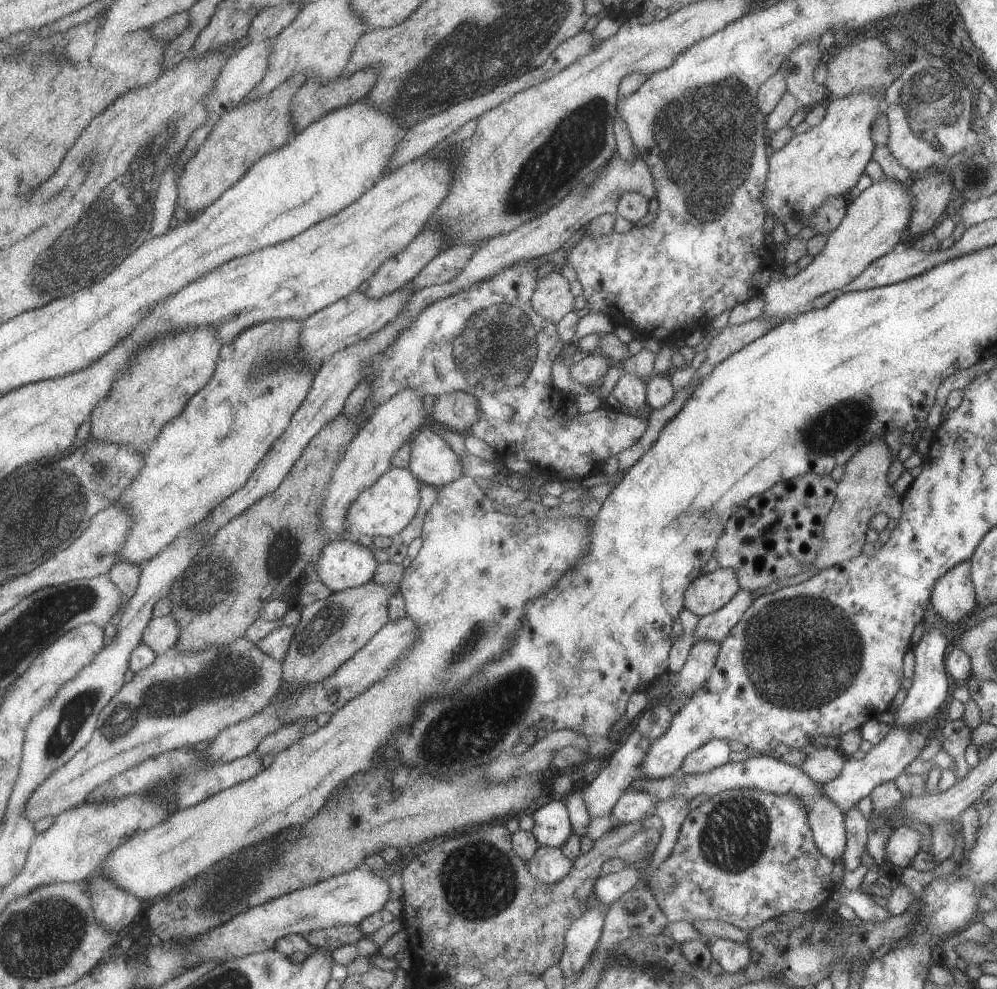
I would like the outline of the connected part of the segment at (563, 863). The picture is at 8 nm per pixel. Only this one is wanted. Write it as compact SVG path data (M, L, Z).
M540 846L531 860L525 862L527 871L535 880L543 884L557 884L565 878L573 866L569 858L563 856L560 848Z

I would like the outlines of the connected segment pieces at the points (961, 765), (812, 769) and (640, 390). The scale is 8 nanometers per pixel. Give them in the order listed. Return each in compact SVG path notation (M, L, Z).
M963 720L944 722L938 729L941 734L941 749L945 750L953 759L957 780L963 779L970 768L965 763L965 748L970 744L970 729L965 726Z
M808 745L800 751L805 754L805 758L801 764L797 765L797 768L805 772L813 782L825 784L833 780L835 776L839 776L845 757L838 750Z
M625 373L619 376L609 395L613 396L620 406L634 413L646 405L645 392L646 384L644 380L633 374Z

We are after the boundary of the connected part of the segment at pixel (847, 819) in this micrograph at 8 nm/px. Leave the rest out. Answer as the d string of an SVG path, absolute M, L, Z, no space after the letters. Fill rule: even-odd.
M856 806L842 812L846 833L845 852L841 856L843 860L843 873L852 872L861 863L861 856L866 852L867 820L859 812Z

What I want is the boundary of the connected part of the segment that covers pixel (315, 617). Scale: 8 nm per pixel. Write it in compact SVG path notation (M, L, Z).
M373 580L361 584L359 587L341 590L340 592L331 592L323 600L315 600L306 605L301 611L299 624L295 626L294 641L288 648L288 654L283 661L283 679L280 683L280 690L283 694L295 692L297 688L305 684L315 684L329 674L333 674L345 660L348 660L358 652L367 642L389 621L387 604L391 600L391 594L397 590L394 584L379 584Z

